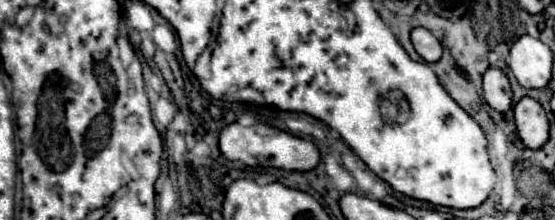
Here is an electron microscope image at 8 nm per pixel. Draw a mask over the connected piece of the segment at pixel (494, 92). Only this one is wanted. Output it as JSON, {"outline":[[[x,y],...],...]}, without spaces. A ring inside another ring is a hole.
{"outline":[[[489,68],[483,74],[483,92],[487,104],[497,112],[507,112],[513,106],[513,92],[501,68]]]}

